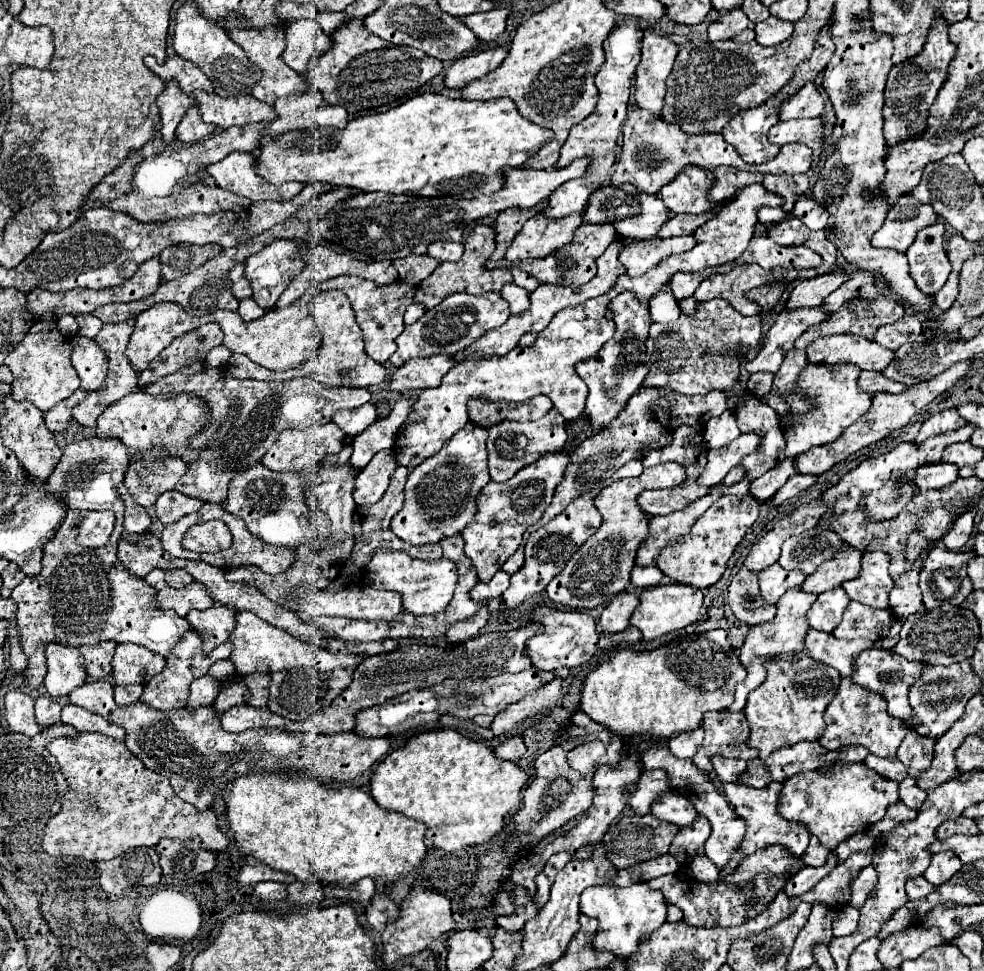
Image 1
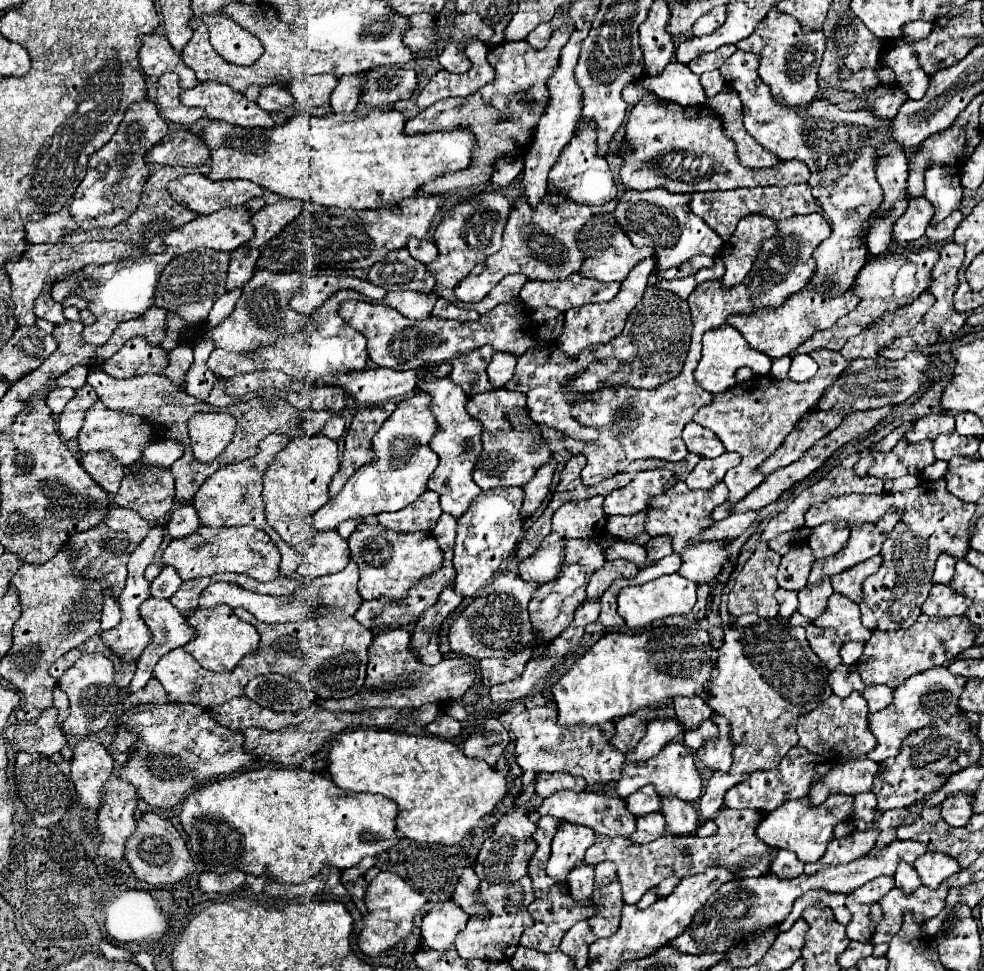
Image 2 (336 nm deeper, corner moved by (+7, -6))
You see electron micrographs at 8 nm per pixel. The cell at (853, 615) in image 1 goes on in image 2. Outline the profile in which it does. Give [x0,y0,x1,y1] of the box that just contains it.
[813,594,871,644]

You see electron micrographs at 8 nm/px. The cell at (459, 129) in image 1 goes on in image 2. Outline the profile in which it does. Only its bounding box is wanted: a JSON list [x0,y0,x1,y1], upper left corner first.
[203,108,477,210]

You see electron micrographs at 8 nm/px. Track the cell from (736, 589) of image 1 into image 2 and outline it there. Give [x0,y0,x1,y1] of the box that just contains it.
[729,544,781,618]

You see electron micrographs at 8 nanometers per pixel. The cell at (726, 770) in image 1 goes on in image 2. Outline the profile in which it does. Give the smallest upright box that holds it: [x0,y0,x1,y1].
[695,716,733,772]

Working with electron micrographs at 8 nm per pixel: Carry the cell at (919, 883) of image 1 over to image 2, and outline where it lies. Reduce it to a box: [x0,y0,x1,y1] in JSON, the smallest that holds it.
[895,864,921,892]

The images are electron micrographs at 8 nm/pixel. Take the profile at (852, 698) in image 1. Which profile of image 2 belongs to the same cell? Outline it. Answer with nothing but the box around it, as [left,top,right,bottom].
[797,692,877,764]

